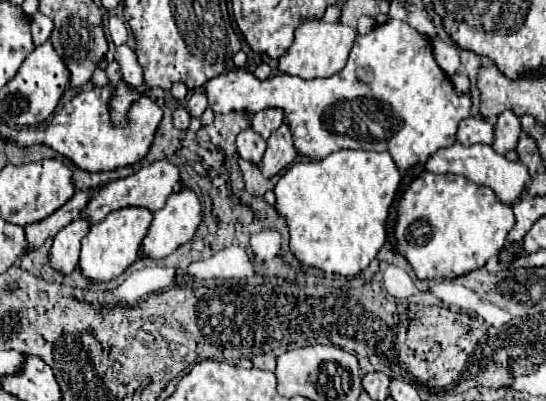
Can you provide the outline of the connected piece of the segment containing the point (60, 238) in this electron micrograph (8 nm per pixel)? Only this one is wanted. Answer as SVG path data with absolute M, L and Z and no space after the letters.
M87 216L77 218L69 226L65 226L55 238L51 246L51 266L61 274L69 274L79 264L81 240L89 232L91 222Z

